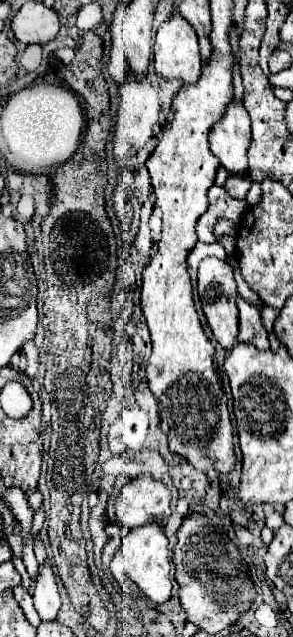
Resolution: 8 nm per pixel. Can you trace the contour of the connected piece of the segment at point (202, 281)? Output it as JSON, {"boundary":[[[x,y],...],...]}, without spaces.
{"boundary":[[[206,257],[198,267],[198,295],[204,309],[204,315],[208,319],[208,325],[216,337],[216,341],[228,349],[234,345],[234,339],[238,335],[238,307],[236,307],[236,281],[232,275],[232,267],[226,261],[220,261],[216,257]]]}

